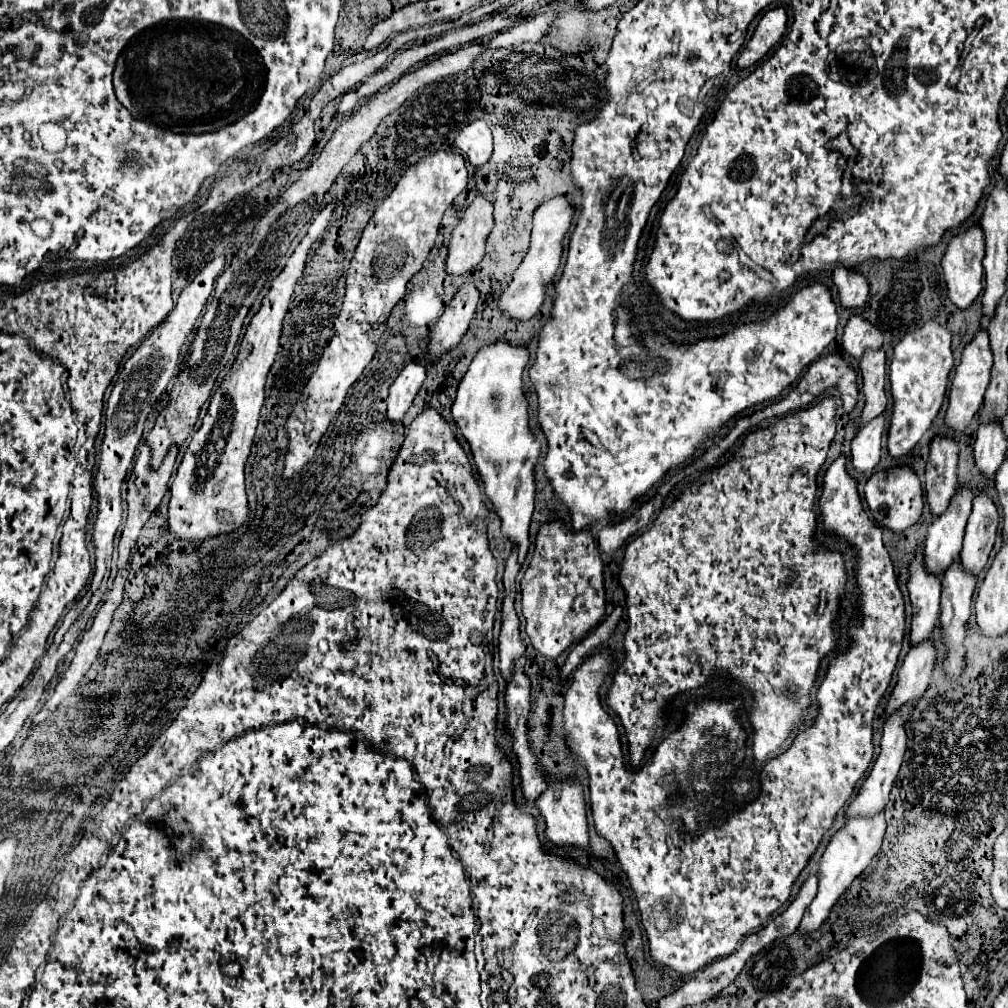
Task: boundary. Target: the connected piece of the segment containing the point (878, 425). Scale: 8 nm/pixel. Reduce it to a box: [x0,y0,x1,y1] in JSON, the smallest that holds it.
[850,417,884,477]

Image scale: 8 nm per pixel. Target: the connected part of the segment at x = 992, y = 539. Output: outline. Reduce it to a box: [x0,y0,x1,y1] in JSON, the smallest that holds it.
[962,495,998,575]

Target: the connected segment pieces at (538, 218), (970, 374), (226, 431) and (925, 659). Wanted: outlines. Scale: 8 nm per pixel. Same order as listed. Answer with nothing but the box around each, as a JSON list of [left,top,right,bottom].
[[498,197,574,321],[946,331,992,435],[168,197,338,545],[886,639,936,719]]

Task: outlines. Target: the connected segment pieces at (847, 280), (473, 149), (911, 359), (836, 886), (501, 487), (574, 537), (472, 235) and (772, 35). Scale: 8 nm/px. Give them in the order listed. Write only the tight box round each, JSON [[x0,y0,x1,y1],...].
[[832,269,868,309],[454,121,492,167],[888,319,954,459],[798,813,886,933],[452,341,540,565],[522,523,606,659],[446,197,494,277],[738,7,786,69]]

